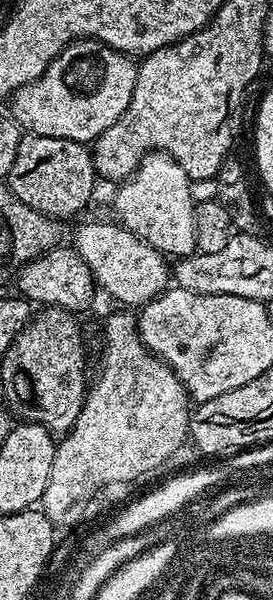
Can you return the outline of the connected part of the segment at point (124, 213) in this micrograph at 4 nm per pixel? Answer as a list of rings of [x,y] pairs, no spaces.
[[[151,152],[143,158],[129,180],[123,181],[114,194],[117,221],[128,232],[137,234],[143,242],[177,260],[198,250],[196,242],[195,203],[190,191],[190,179],[176,159],[165,152]]]

